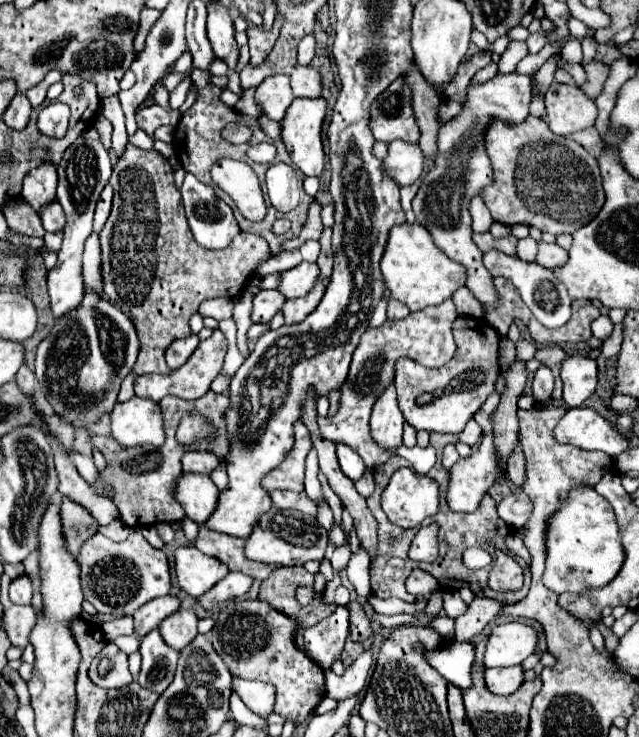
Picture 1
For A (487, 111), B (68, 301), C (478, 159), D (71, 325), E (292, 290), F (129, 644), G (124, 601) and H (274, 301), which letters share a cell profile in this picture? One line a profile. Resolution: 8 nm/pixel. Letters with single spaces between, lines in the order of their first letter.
A C
B
D
E
F
G
H

